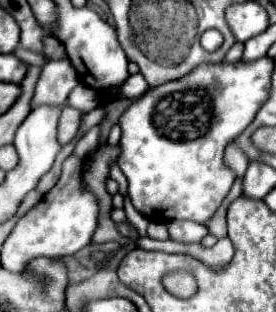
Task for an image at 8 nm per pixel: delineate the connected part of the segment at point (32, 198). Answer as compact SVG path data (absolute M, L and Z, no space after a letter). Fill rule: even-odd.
M37 190L29 192L29 194L25 196L25 200L23 200L23 204L19 206L19 218L21 218L23 214L27 214L27 212L29 212L29 210L31 210L31 208L33 208L33 206L39 202L39 200L41 200L41 194L39 194Z

